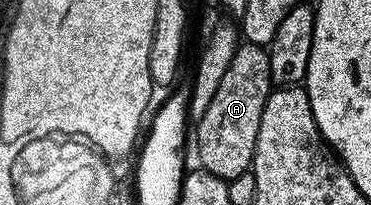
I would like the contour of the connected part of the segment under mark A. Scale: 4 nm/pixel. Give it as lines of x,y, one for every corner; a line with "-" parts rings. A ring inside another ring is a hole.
243,42
236,49
212,101
208,101
204,117
196,123
201,170
229,181
253,168
260,117
264,113
264,105
271,90
269,50
257,47
255,43

